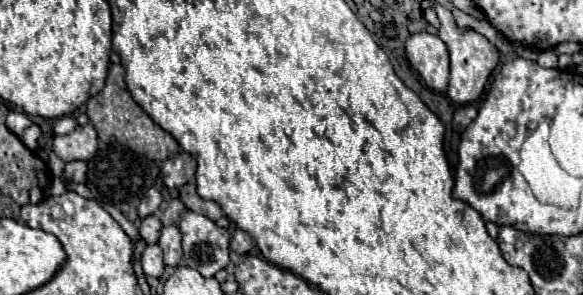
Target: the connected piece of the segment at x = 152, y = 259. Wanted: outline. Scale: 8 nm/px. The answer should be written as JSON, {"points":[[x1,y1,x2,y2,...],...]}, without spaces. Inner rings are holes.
{"points":[[147,245,143,255,141,255,141,267,147,277,161,277,165,271,163,265,163,251,159,245]]}

